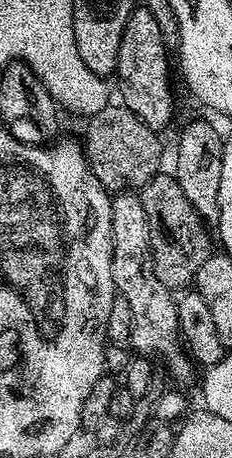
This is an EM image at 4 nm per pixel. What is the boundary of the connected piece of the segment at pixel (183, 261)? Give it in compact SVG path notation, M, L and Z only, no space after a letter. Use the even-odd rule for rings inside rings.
M165 171L157 173L139 192L143 211L147 211L147 227L151 235L155 275L159 283L163 283L163 287L181 291L196 282L199 267L207 263L211 252L210 230L197 213L191 199L183 195L183 187L179 187L176 176L169 174L168 177L167 173Z

